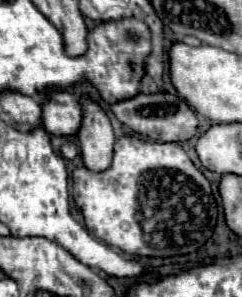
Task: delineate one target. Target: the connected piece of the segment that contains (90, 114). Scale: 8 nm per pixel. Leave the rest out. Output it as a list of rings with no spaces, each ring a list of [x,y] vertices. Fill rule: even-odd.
[[[83,95],[79,103],[83,109],[83,117],[77,137],[83,163],[91,167],[91,171],[105,171],[111,165],[111,151],[115,143],[109,115],[89,95]]]

